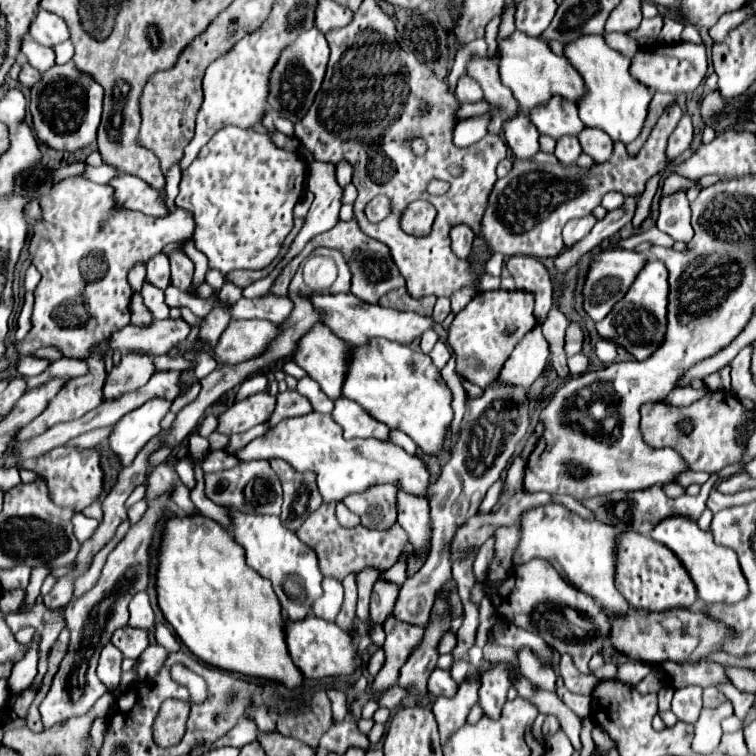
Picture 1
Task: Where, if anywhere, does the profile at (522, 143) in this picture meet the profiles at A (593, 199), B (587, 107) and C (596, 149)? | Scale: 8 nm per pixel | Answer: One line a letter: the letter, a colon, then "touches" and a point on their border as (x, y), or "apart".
A: touches (527, 158)
B: apart
C: apart

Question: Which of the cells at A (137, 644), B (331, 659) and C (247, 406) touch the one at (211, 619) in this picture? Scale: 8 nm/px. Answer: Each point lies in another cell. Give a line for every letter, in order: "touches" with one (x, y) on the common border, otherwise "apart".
A: apart
B: touches (289, 652)
C: apart

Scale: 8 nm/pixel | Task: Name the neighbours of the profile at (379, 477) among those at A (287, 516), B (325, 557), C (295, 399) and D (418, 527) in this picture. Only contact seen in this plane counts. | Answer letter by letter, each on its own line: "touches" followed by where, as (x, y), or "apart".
A: touches (300, 472)
B: touches (329, 500)
C: touches (292, 417)
D: touches (411, 493)

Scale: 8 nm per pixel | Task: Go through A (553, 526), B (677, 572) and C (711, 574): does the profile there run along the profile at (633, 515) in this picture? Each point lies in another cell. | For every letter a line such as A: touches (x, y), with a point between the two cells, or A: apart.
A: touches (608, 524)
B: touches (635, 531)
C: touches (671, 516)

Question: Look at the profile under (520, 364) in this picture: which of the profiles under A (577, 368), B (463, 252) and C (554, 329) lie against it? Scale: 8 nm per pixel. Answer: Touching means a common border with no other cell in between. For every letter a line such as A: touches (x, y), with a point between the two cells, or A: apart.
A: apart
B: apart
C: touches (545, 339)

